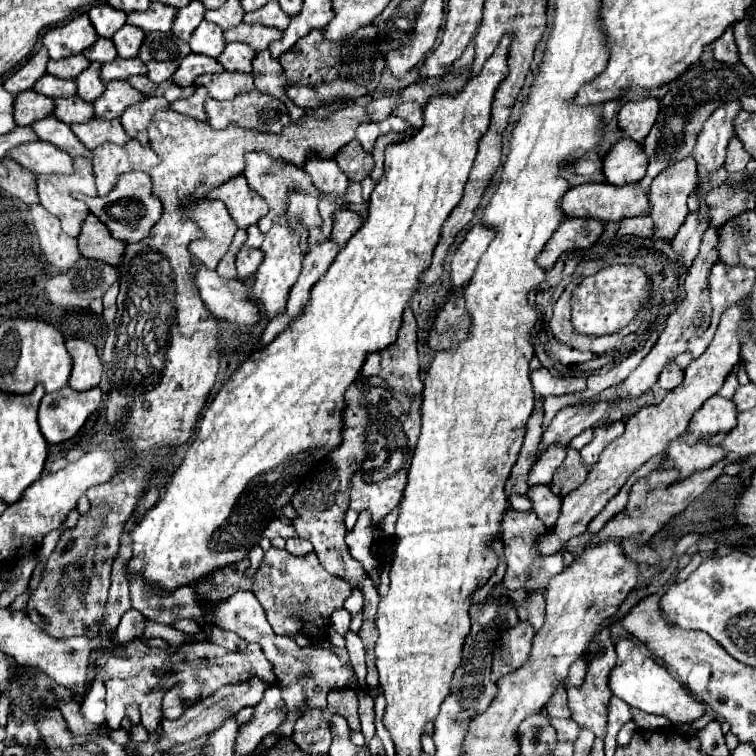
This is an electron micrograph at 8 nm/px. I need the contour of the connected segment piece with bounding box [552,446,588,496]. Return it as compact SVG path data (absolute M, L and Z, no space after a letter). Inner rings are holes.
M566 446L566 460L556 470L552 480L552 484L560 488L560 496L570 494L576 486L580 486L586 480L586 476L588 476L588 468L584 466L580 452L574 450L572 446Z

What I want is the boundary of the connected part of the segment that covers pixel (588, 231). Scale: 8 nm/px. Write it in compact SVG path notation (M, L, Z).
M564 218L564 224L560 224L560 232L548 240L544 246L544 252L540 252L540 264L544 268L552 268L558 256L566 250L574 248L590 248L602 234L604 224L598 220L586 220L586 218Z

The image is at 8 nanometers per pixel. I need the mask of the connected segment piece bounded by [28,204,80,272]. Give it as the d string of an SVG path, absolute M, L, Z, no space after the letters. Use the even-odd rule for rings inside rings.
M28 204L28 212L48 262L62 272L72 268L72 264L76 264L80 258L80 252L76 250L76 238L66 236L66 232L60 228L60 220L46 212L40 204Z

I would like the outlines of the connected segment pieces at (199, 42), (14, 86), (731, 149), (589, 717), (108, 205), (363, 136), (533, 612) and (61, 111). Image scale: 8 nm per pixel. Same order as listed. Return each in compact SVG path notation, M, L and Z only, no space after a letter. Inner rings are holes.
M202 22L190 36L188 44L192 48L192 52L196 54L204 54L204 56L210 56L210 58L216 58L222 50L224 50L224 32L212 24L212 22Z
M42 46L32 58L28 58L28 62L24 66L20 66L12 76L8 76L4 80L4 88L12 94L30 90L32 84L46 74L46 62L48 62L48 50Z
M736 136L730 140L726 152L728 152L728 156L726 156L728 172L740 172L746 168L750 156L748 156L748 152L744 152L744 146L740 144L740 140L736 140Z
M600 624L600 628L596 630L596 634L592 636L592 640L588 644L588 654L590 654L590 666L586 670L584 682L580 686L566 686L568 708L572 710L572 720L576 720L580 726L592 730L596 736L604 738L604 734L606 734L606 706L612 696L612 692L608 688L608 674L616 664L616 652L614 652L614 644L612 644L610 626Z
M146 172L122 174L108 196L94 196L94 198L80 196L80 194L74 194L74 196L78 200L84 200L88 204L90 212L110 230L110 234L116 240L122 240L124 244L134 244L134 242L142 240L144 236L148 236L152 224L156 224L156 220L162 214L160 200L154 200L152 184L150 184Z
M366 122L366 124L360 124L360 128L356 130L356 138L360 140L360 144L366 152L372 152L376 138L384 132L386 132L386 128L380 122Z
M528 594L526 602L522 606L516 606L518 618L522 622L532 624L534 630L538 630L544 624L544 598L540 594Z
M78 96L72 98L56 98L54 100L54 110L52 116L56 116L58 120L66 122L66 124L76 124L76 122L88 122L92 120L92 104L80 100Z

